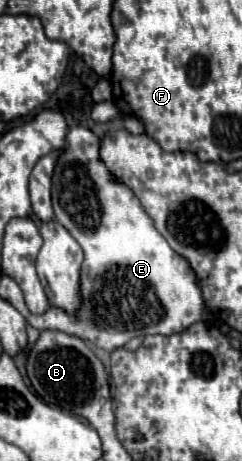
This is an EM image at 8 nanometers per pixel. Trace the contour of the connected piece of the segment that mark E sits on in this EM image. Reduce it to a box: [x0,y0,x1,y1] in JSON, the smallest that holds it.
[23,125,207,353]

